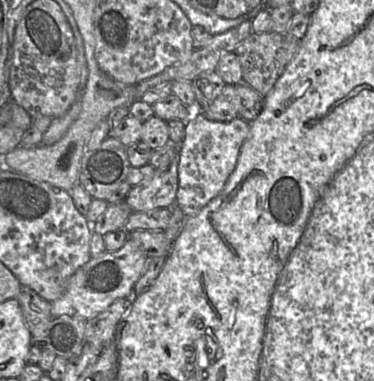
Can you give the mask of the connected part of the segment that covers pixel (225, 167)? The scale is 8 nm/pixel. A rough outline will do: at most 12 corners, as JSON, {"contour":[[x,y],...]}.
{"contour":[[191,111],[175,203],[196,215],[225,187],[250,124]]}

